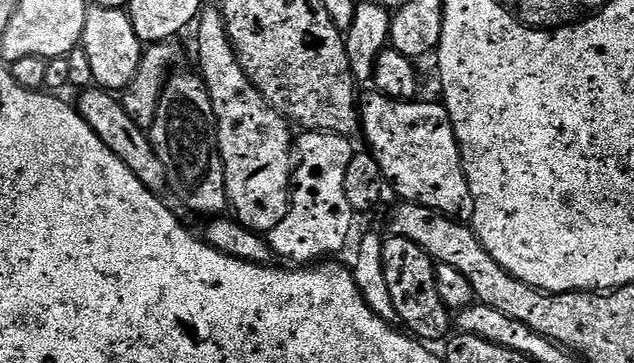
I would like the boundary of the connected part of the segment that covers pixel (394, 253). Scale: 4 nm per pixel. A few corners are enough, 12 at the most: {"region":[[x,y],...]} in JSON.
{"region":[[384,238],[399,325],[425,344],[449,337],[437,263],[414,240]]}

